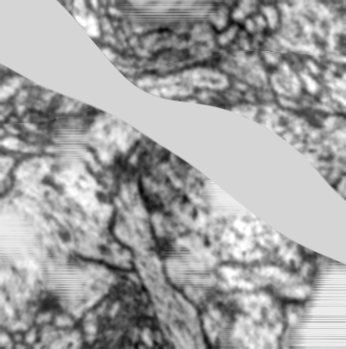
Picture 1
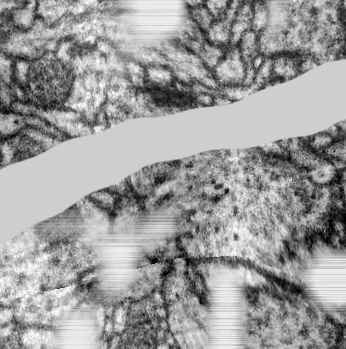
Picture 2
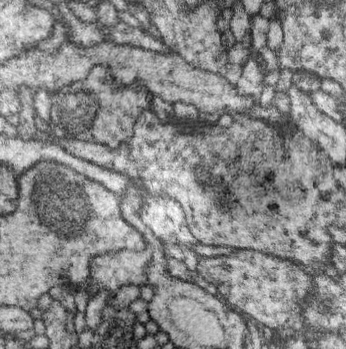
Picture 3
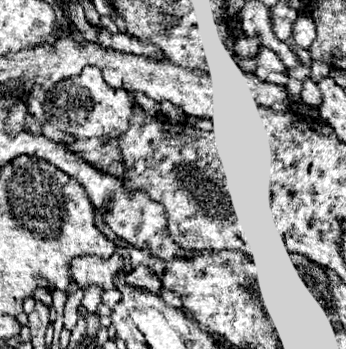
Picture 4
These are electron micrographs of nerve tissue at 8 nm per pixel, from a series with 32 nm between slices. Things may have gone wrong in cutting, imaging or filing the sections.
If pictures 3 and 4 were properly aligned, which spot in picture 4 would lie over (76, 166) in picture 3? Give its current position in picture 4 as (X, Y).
(58, 162)

